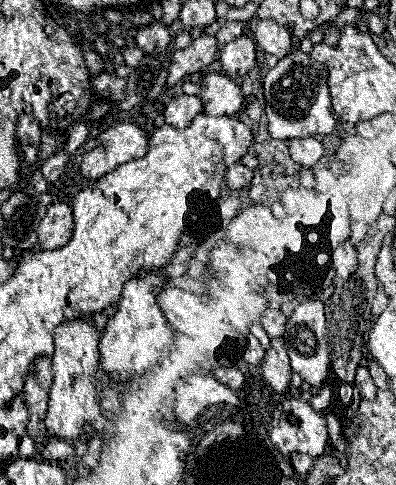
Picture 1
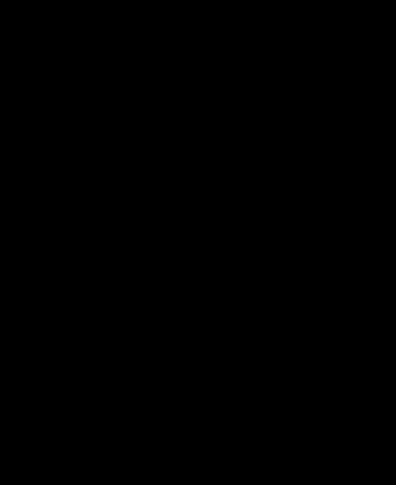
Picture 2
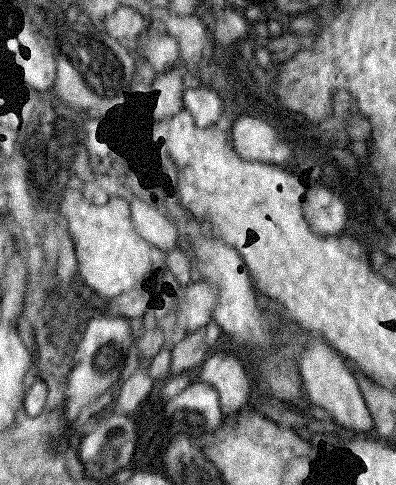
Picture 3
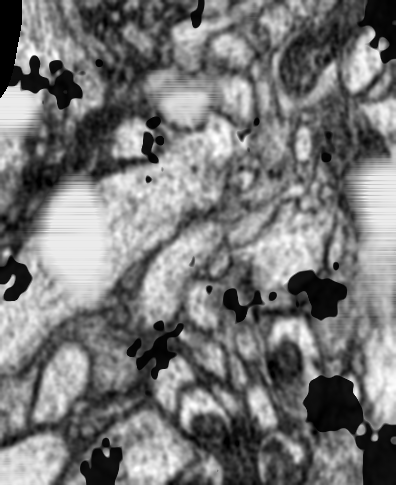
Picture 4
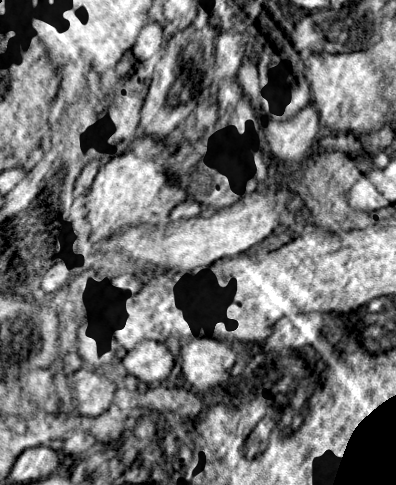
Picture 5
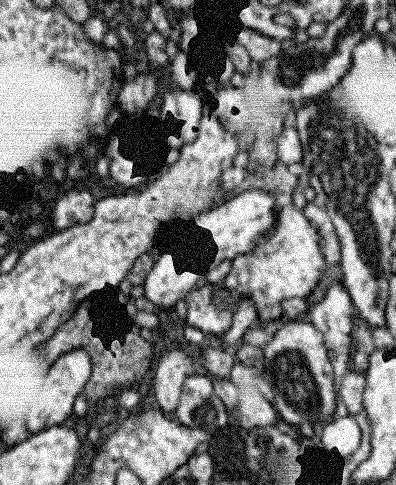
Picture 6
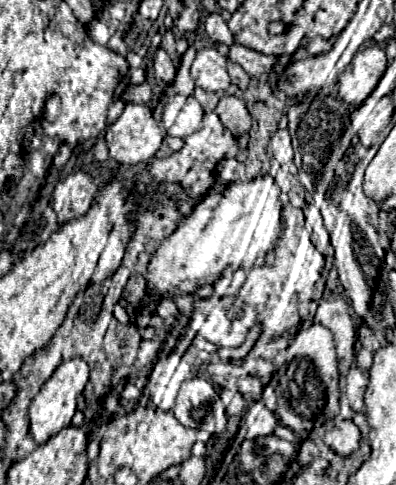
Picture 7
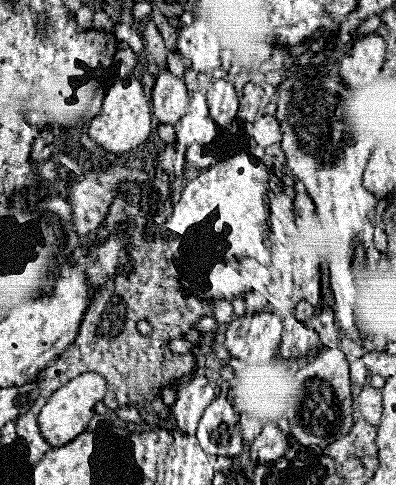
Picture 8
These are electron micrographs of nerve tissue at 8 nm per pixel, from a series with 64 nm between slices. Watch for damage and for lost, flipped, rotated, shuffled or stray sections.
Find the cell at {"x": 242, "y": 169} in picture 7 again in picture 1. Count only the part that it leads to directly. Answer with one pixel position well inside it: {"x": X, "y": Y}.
{"x": 239, "y": 176}

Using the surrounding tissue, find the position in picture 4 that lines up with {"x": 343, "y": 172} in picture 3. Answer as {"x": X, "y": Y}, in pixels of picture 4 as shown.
{"x": 55, "y": 171}

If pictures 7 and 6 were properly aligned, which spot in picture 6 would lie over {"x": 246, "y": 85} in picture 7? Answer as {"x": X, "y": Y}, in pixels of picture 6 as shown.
{"x": 249, "y": 77}

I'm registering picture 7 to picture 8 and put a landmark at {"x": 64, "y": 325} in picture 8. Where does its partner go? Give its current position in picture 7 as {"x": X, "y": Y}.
{"x": 48, "y": 305}

